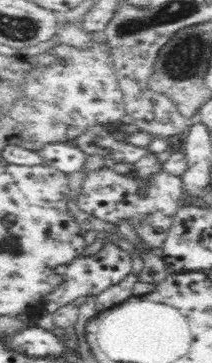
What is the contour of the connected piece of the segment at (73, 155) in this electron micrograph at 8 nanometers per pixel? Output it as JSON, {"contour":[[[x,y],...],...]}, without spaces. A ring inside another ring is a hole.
{"contour":[[[72,142],[46,145],[43,149],[38,151],[38,154],[46,160],[48,166],[66,175],[81,171],[81,168],[83,168],[88,158],[81,149],[77,146],[73,146]]]}

